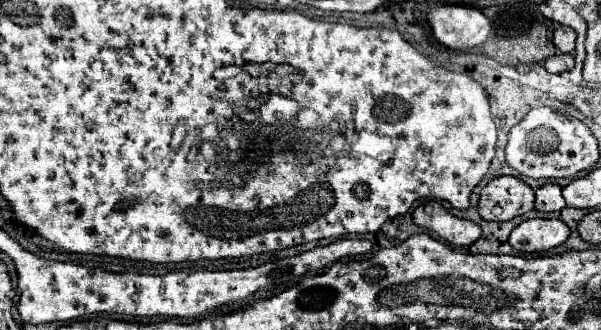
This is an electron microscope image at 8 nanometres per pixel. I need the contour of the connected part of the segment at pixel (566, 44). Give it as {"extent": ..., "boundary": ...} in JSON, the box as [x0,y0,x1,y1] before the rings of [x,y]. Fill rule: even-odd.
{"extent":[553,27,575,53],"boundary":[[[557,27],[553,33],[553,43],[561,53],[573,53],[575,49],[575,33],[571,27]]]}

